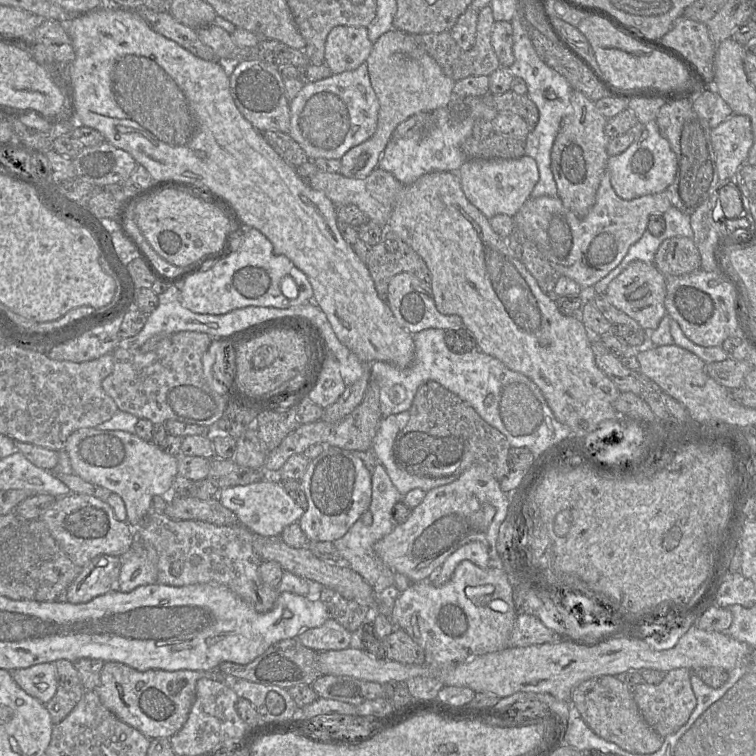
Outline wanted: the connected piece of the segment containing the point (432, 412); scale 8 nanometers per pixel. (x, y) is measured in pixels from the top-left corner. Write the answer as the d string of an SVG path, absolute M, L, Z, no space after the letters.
M436 381L423 382L409 409L409 421L398 433L393 445L396 465L411 475L422 478L460 477L468 468L482 465L498 481L510 472L506 437L486 423L459 396Z

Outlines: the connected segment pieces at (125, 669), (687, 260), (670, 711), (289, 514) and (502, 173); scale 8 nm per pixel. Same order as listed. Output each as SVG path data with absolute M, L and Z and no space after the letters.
M104 662L100 685L94 692L99 696L102 704L118 719L137 729L149 739L170 738L188 719L196 697L197 681L205 677L224 683L225 675L218 669L138 671L119 662Z
M671 237L659 246L654 265L665 276L682 276L701 269L701 256L693 239Z
M677 668L666 672L659 684L641 683L630 687L637 708L646 723L661 737L676 732L689 719L696 707L697 700L692 690L688 668Z
M273 476L248 485L220 489L217 499L236 514L240 525L255 536L280 536L286 526L298 522L304 514L304 509L289 495L281 481Z
M527 155L515 159L467 160L458 175L466 198L488 219L498 214L513 217L530 198L539 180L537 163Z

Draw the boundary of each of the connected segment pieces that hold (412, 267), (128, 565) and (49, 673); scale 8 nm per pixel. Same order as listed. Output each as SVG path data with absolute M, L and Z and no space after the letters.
M382 227L380 241L369 247L365 265L374 281L378 297L387 302L390 279L407 272L430 283L431 274L424 260L395 232Z
M133 528L130 553L123 558L119 576L119 591L127 593L142 585L158 584L158 554L142 539L139 528Z
M42 663L29 668L8 671L25 692L43 704L48 703L58 690L55 663Z

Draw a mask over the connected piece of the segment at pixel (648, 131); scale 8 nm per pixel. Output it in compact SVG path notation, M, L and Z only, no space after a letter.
M653 120L641 125L640 132L624 152L608 158L606 169L615 193L623 200L632 200L667 190L676 177L677 157Z

